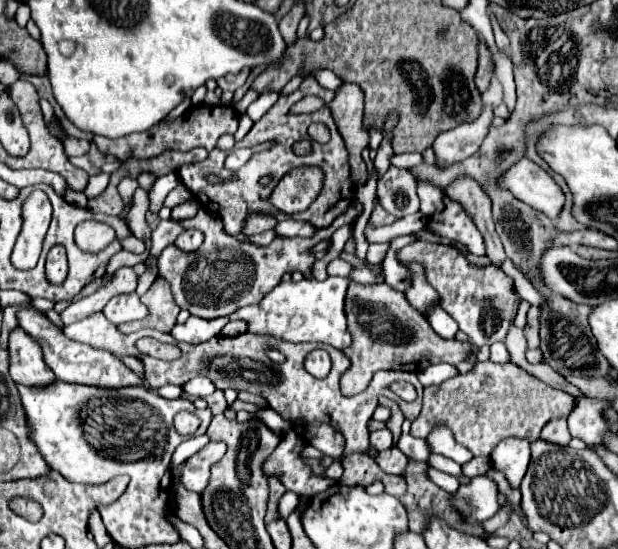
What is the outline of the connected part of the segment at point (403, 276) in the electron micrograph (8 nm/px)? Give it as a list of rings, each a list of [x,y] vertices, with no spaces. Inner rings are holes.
[[[402,235],[402,237],[396,237],[396,239],[392,239],[390,241],[390,249],[388,249],[388,253],[386,253],[386,259],[384,259],[384,277],[386,277],[386,283],[390,285],[390,287],[394,287],[394,289],[400,289],[400,291],[406,291],[408,287],[410,287],[410,273],[398,263],[398,259],[396,259],[396,255],[398,255],[398,251],[404,247],[404,245],[408,245],[410,241],[416,241],[416,237],[412,237],[412,235]]]

